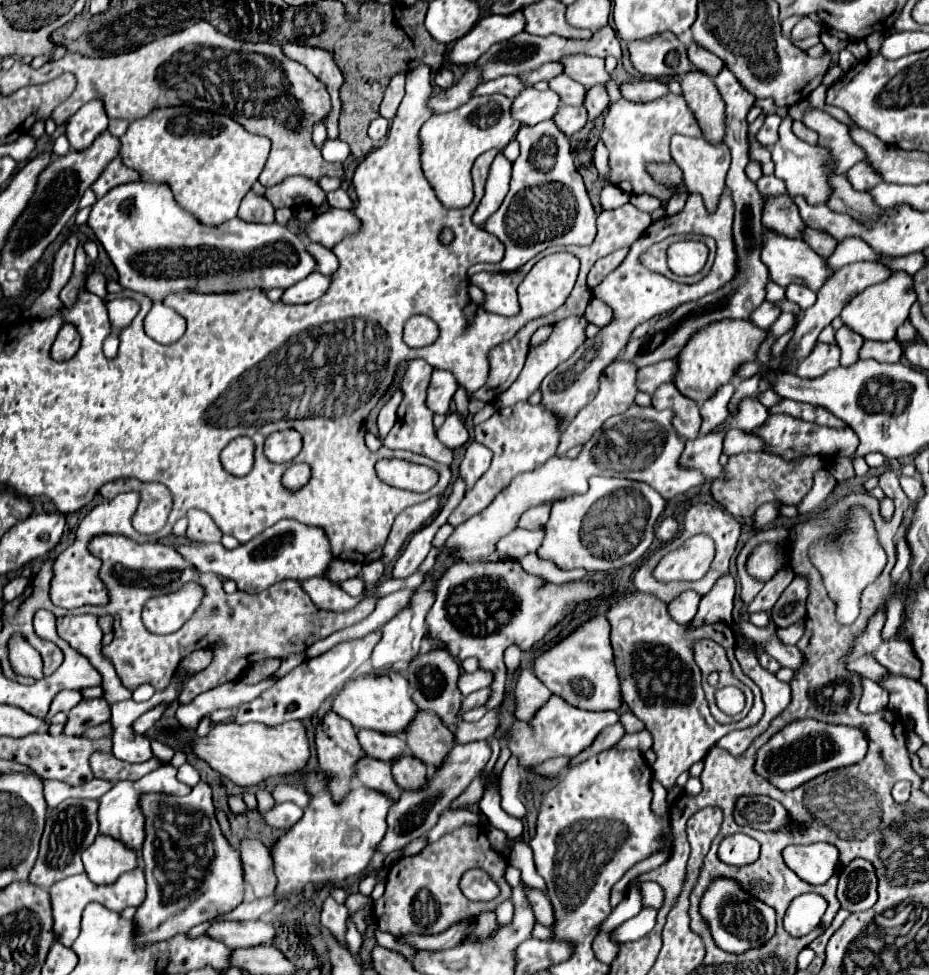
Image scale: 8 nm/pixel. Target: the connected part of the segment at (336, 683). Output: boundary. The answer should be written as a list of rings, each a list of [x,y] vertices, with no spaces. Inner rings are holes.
[[[374,630],[360,640],[342,642],[342,644],[334,646],[332,650],[328,650],[326,654],[302,662],[292,672],[288,672],[278,684],[274,684],[270,690],[266,690],[262,696],[258,696],[252,702],[242,704],[234,714],[234,722],[236,724],[260,722],[264,726],[274,728],[274,726],[280,726],[280,724],[290,722],[290,720],[310,718],[328,696],[336,694],[356,674],[356,670],[366,666],[366,662],[370,660],[372,648],[376,646],[378,640],[380,640],[380,630]]]

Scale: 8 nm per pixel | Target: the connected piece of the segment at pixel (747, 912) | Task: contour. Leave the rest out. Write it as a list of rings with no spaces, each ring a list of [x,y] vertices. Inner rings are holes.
[[[716,880],[716,884],[708,888],[708,892],[702,898],[700,912],[710,924],[712,938],[716,940],[716,944],[732,954],[744,954],[746,950],[760,948],[776,934],[774,908],[748,896],[748,892],[744,892],[738,884],[732,884],[730,880]]]

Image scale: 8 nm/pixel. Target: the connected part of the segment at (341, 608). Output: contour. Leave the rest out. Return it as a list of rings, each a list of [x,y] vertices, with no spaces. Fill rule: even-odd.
[[[320,578],[320,580],[308,580],[308,584],[302,584],[302,588],[310,594],[312,602],[320,610],[330,610],[330,612],[346,612],[354,608],[358,602],[361,602],[368,594],[362,593],[356,598],[346,594],[338,584]]]

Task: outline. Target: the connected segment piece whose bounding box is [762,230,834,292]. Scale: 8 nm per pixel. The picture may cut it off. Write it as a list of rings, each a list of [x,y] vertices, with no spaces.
[[[768,232],[764,234],[764,252],[762,252],[764,264],[770,270],[770,276],[776,284],[780,286],[788,286],[794,284],[796,280],[802,280],[808,288],[812,288],[814,292],[818,292],[826,280],[832,276],[832,268],[826,264],[826,260],[822,256],[818,256],[802,238],[800,240],[788,240],[786,236],[776,236],[776,232]]]

